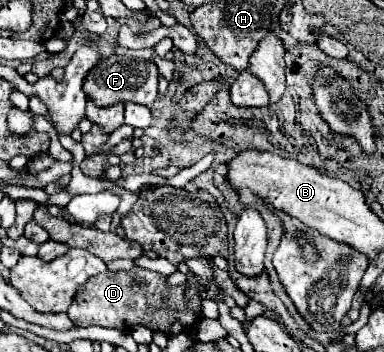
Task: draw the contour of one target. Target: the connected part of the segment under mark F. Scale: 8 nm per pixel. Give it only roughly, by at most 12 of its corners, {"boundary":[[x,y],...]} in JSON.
{"boundary":[[107,57],[87,73],[97,107],[157,99],[151,59]]}

